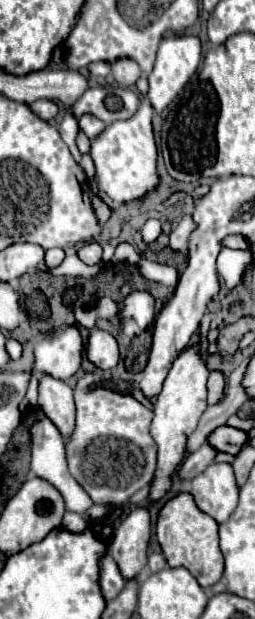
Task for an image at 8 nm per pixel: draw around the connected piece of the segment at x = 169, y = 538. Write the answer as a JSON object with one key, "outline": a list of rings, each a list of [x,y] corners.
{"outline":[[[179,493],[169,499],[157,517],[157,541],[171,567],[185,567],[199,581],[201,587],[215,585],[223,575],[223,553],[219,549],[219,525],[203,513],[191,493]]]}

